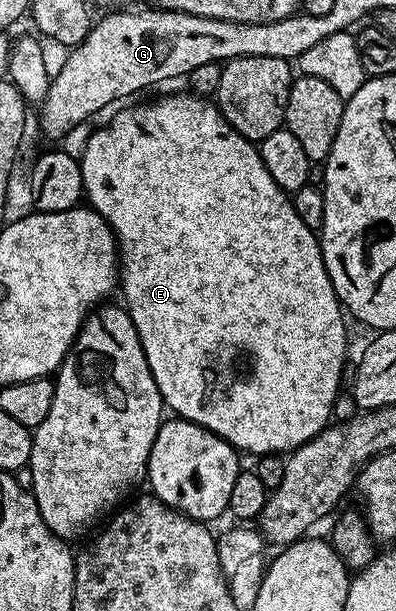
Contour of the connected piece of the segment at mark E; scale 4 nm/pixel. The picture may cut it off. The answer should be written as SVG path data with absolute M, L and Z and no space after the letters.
M192 92L173 93L146 105L133 105L117 113L101 130L90 132L85 150L79 158L83 175L83 197L91 208L113 229L119 250L119 293L125 296L124 308L129 310L143 347L151 375L161 392L162 402L174 409L178 418L194 421L210 429L242 454L285 455L307 443L330 424L333 404L341 389L341 372L345 369L345 352L349 337L341 318L343 306L338 301L331 279L325 270L318 234L303 223L293 206L290 194L283 192L271 179L271 171L261 158L260 148L248 141L227 123L212 100Z

